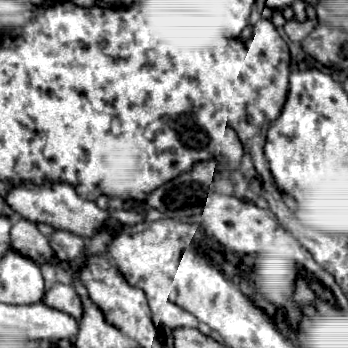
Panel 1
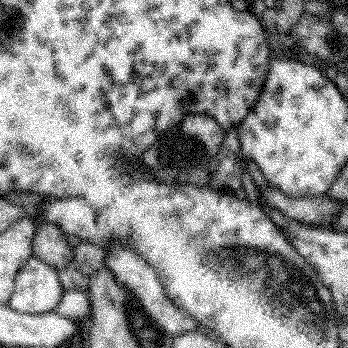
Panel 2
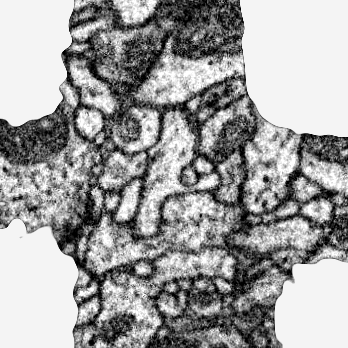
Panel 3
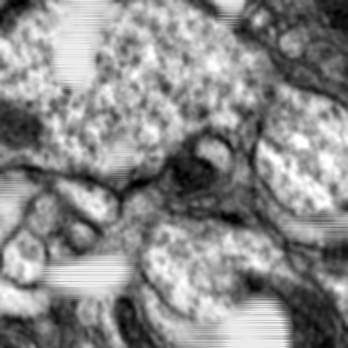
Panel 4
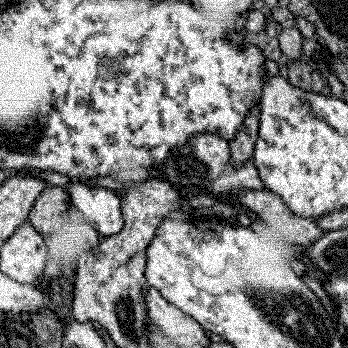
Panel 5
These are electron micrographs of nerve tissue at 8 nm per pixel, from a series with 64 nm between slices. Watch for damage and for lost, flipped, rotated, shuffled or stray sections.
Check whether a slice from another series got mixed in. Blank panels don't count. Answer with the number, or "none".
3

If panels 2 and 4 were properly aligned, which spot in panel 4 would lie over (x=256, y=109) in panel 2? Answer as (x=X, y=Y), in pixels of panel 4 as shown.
(x=269, y=135)

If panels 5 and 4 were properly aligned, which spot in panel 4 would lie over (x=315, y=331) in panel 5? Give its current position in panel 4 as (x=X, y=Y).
(x=315, y=331)

